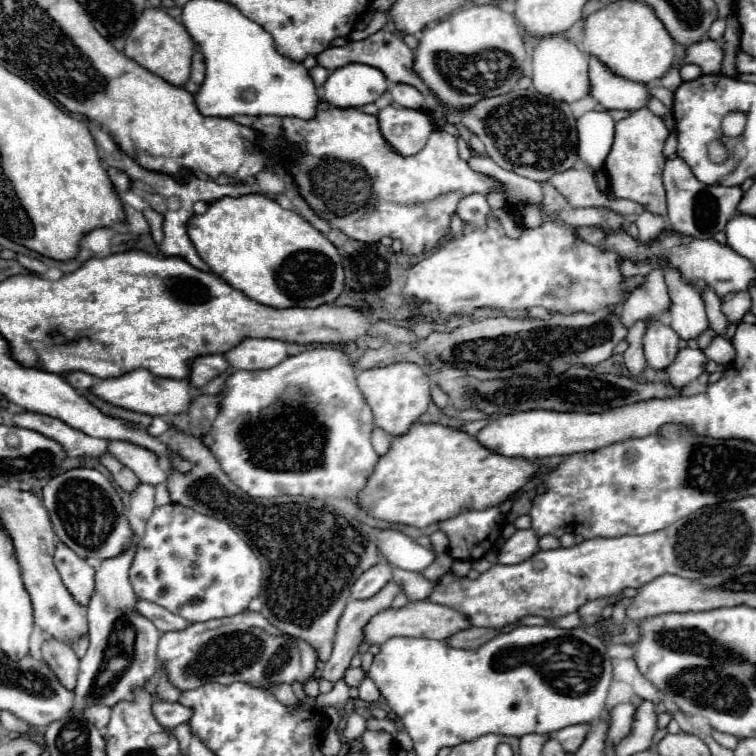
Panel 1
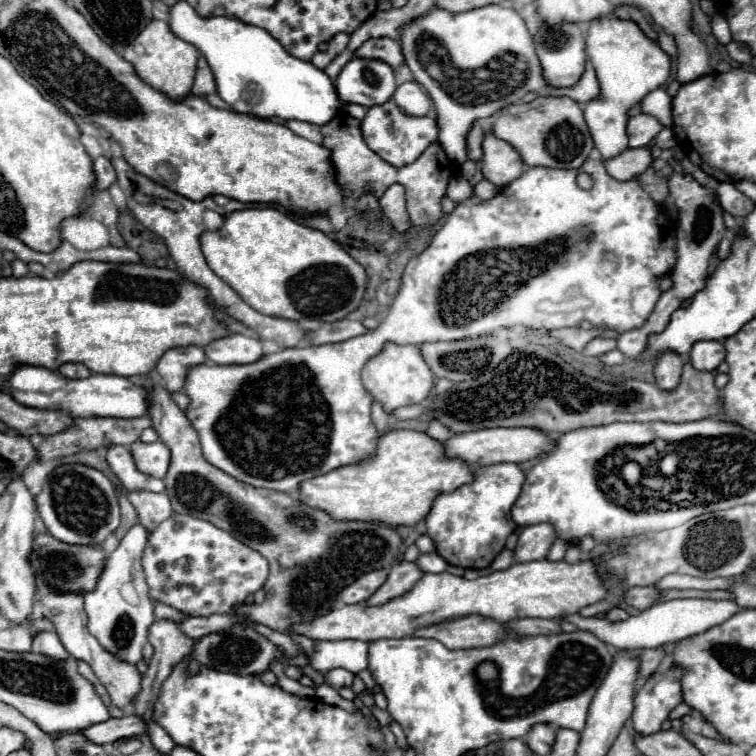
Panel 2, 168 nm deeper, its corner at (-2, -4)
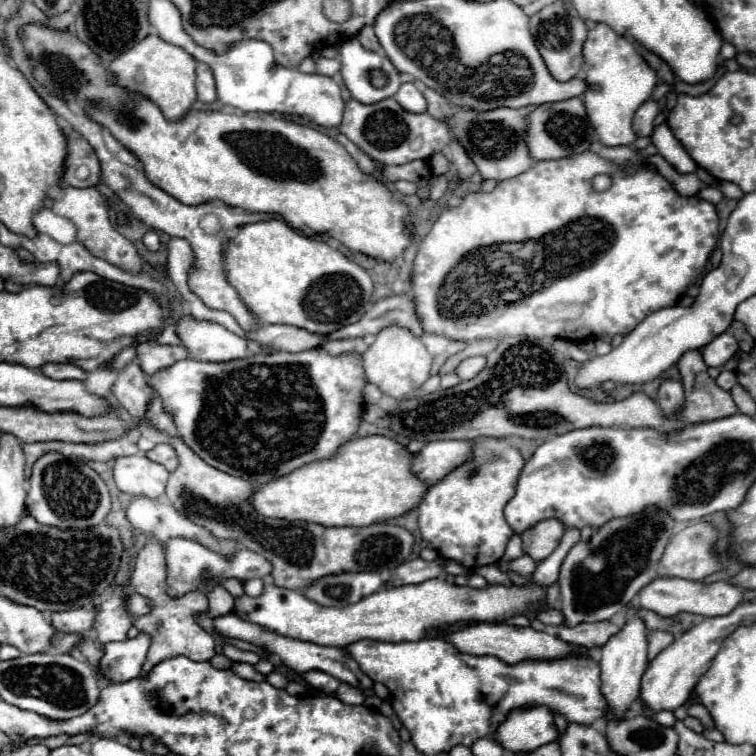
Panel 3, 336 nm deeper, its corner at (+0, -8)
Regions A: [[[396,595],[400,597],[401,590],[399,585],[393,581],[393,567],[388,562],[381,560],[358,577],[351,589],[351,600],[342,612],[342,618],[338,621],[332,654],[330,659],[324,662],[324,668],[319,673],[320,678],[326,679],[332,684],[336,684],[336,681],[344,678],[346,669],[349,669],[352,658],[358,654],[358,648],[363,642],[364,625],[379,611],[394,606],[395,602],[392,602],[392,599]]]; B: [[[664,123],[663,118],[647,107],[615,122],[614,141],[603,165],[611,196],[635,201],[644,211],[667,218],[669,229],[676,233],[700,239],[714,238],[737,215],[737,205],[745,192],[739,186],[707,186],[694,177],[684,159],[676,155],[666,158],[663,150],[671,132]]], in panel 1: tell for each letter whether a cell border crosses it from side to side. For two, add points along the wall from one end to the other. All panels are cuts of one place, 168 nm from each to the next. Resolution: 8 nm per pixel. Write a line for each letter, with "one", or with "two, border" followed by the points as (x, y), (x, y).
A: two, border (392, 581), (390, 580), (370, 598), (351, 600)
B: two, border (667, 158), (662, 168), (662, 183), (665, 189), (667, 217)

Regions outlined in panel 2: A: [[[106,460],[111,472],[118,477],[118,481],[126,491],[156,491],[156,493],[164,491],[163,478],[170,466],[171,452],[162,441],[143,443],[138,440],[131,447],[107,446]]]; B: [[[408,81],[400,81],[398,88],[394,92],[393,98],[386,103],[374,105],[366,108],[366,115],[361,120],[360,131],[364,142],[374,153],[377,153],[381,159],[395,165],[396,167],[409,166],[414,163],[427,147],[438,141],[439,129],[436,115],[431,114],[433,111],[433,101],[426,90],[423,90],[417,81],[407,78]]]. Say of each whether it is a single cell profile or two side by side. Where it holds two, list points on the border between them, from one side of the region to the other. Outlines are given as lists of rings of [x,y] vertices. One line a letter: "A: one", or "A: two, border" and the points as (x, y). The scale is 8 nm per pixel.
A: two, border (129, 447), (133, 461), (141, 471), (162, 479)
B: two, border (393, 98), (398, 106), (407, 114), (418, 116), (430, 114)

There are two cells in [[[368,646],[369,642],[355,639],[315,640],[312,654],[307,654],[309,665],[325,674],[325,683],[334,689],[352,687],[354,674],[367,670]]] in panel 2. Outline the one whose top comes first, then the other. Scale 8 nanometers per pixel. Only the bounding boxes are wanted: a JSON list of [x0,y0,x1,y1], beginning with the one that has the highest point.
[[307,639,369,674],[325,668,355,690]]

